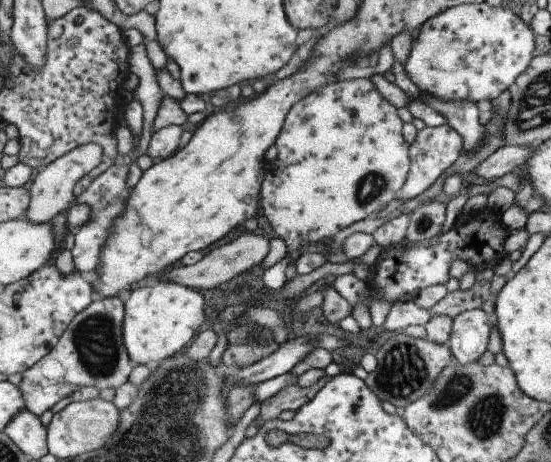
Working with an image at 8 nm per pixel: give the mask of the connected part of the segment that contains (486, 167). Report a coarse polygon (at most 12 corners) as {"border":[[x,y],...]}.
{"border":[[502,145],[471,172],[494,180],[516,171],[532,147]]}

